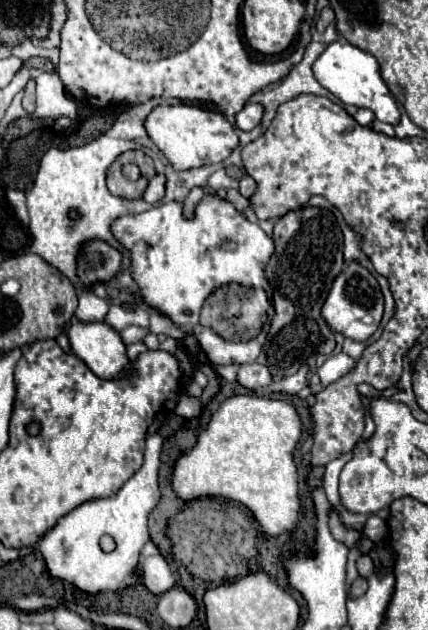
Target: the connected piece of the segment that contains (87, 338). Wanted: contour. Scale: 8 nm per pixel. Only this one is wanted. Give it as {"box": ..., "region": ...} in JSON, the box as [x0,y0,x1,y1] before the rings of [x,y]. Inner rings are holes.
{"box":[68,321,128,379],"region":[[[74,321],[68,327],[68,339],[72,353],[80,357],[92,373],[102,379],[114,379],[128,367],[126,345],[118,331],[104,321],[84,323]]]}

